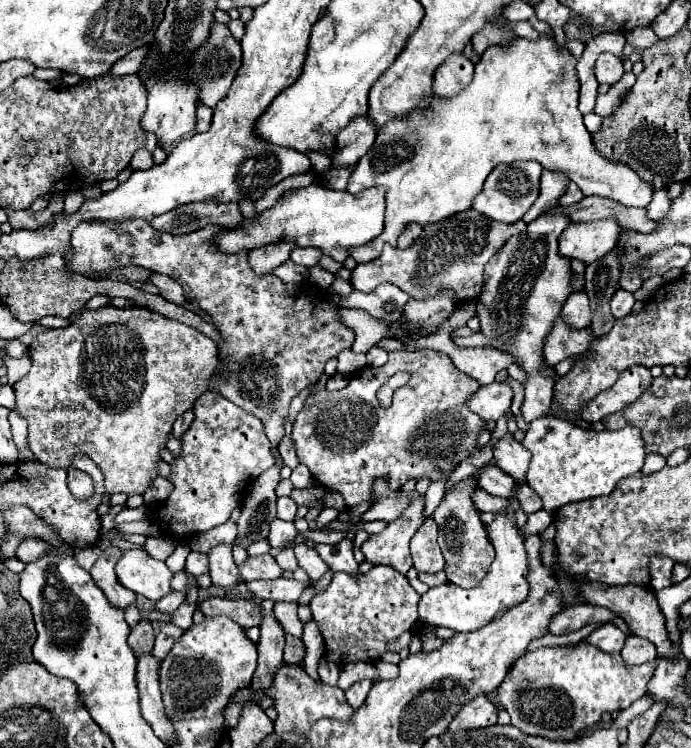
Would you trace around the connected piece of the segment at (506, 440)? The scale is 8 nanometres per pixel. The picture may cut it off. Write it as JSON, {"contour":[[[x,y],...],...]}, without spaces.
{"contour":[[[505,434],[495,444],[493,450],[495,450],[497,466],[509,476],[513,476],[515,482],[523,484],[529,470],[529,460],[531,460],[531,454],[523,448],[523,444],[519,444],[511,434]]]}

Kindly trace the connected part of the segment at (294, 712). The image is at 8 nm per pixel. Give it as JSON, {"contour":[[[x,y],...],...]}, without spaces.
{"contour":[[[281,664],[279,670],[273,674],[273,684],[269,690],[265,690],[267,696],[275,700],[277,710],[277,722],[275,732],[307,732],[309,726],[313,726],[319,718],[335,718],[341,722],[351,720],[353,708],[349,708],[343,690],[341,688],[329,688],[327,684],[321,684],[319,680],[313,680],[305,674],[305,670],[299,664]]]}

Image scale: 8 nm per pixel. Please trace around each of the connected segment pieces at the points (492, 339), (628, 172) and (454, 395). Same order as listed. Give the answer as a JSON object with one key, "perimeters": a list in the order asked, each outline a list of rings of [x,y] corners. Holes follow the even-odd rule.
{"perimeters":[[[[543,214],[527,224],[523,234],[513,236],[501,248],[501,252],[489,260],[485,266],[485,286],[477,298],[477,318],[481,322],[481,332],[487,336],[491,348],[511,354],[515,364],[519,364],[519,368],[527,374],[525,400],[521,408],[527,422],[545,416],[553,398],[555,380],[543,374],[547,368],[543,358],[543,344],[555,320],[559,318],[567,296],[573,292],[571,264],[557,252],[559,236],[567,226],[569,220],[565,220],[565,216],[549,214]]],[[[541,36],[537,42],[517,38],[507,48],[493,46],[481,56],[475,66],[473,82],[453,98],[431,98],[429,112],[413,112],[405,120],[389,120],[389,124],[377,134],[373,148],[353,168],[347,192],[359,194],[371,186],[385,188],[385,228],[393,232],[393,248],[399,234],[409,224],[435,224],[457,212],[471,208],[473,196],[481,192],[489,172],[501,162],[513,160],[537,160],[543,168],[561,170],[569,174],[585,196],[611,198],[623,206],[647,208],[653,200],[653,186],[641,180],[627,164],[613,164],[597,154],[591,134],[583,124],[583,114],[577,108],[577,60],[569,50],[561,50],[553,38]]],[[[435,350],[417,352],[389,352],[389,360],[381,368],[365,366],[351,374],[349,384],[343,390],[321,390],[305,400],[303,410],[293,422],[293,442],[297,448],[299,462],[309,468],[313,478],[327,490],[335,490],[345,498],[347,508],[355,508],[359,502],[371,498],[371,488],[377,478],[387,478],[391,490],[401,490],[407,480],[429,478],[431,482],[443,480],[445,474],[453,472],[463,460],[479,450],[477,438],[487,430],[485,420],[467,408],[471,394],[479,390],[477,380],[459,372],[447,354]],[[399,370],[411,374],[411,380],[397,388],[389,408],[379,406],[377,390]]]]}

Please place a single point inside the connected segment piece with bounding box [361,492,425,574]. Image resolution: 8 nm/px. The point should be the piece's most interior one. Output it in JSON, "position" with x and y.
{"position":[391,547]}

